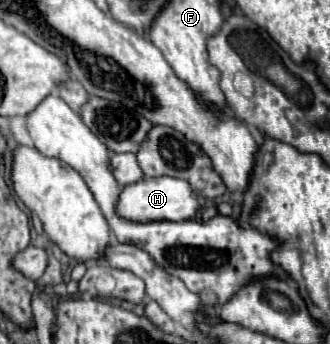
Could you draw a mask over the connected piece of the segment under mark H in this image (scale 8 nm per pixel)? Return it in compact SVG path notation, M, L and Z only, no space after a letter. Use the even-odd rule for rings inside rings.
M160 176L160 178L142 178L140 182L128 184L122 188L116 206L116 214L124 220L146 224L146 222L180 222L180 220L190 220L198 214L200 210L200 200L196 198L194 190L188 186L188 182L170 178L170 176Z

